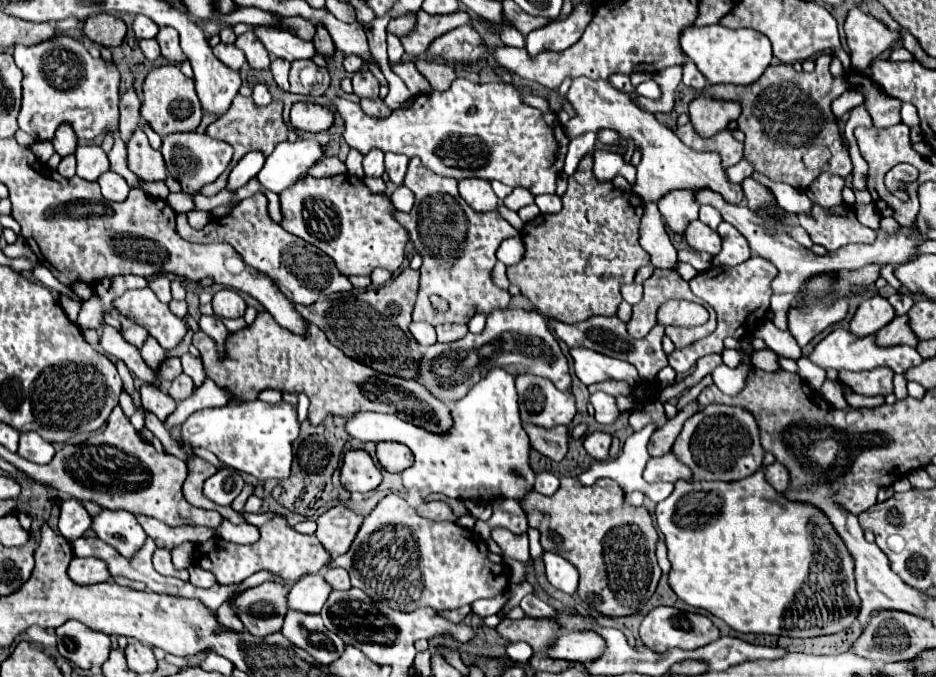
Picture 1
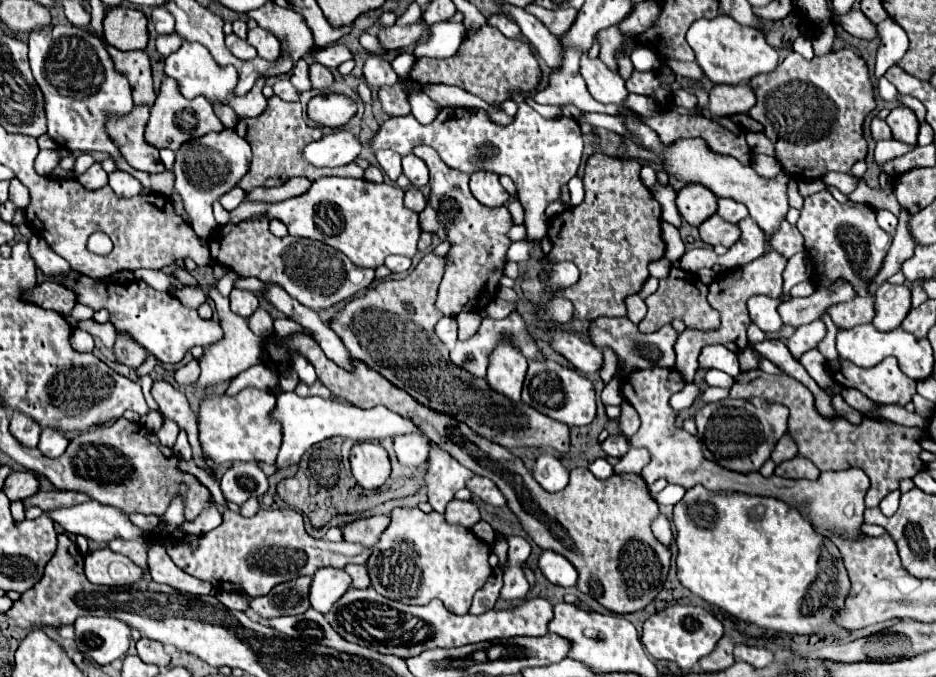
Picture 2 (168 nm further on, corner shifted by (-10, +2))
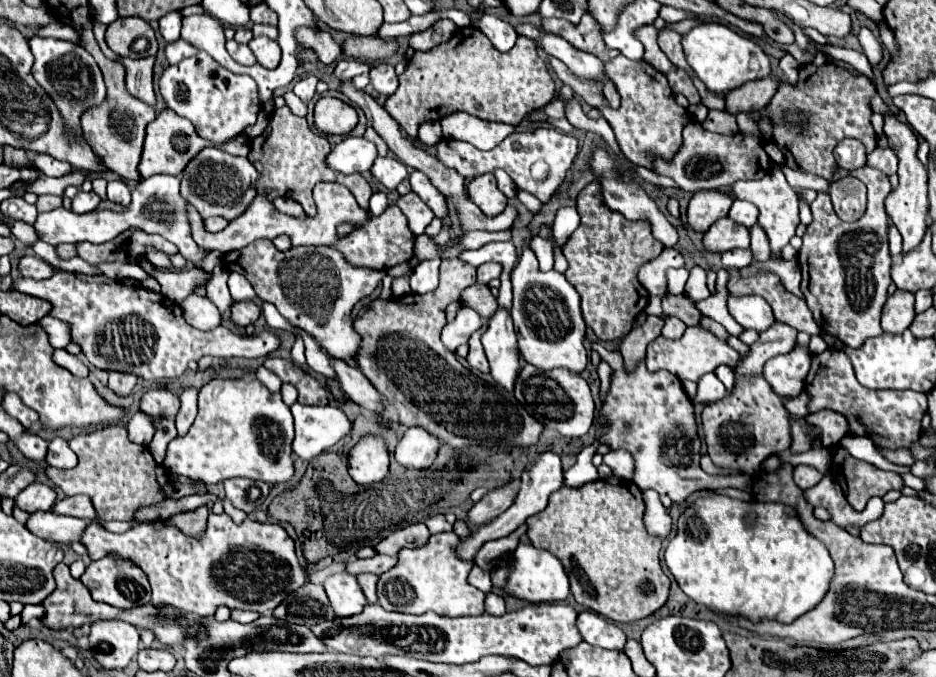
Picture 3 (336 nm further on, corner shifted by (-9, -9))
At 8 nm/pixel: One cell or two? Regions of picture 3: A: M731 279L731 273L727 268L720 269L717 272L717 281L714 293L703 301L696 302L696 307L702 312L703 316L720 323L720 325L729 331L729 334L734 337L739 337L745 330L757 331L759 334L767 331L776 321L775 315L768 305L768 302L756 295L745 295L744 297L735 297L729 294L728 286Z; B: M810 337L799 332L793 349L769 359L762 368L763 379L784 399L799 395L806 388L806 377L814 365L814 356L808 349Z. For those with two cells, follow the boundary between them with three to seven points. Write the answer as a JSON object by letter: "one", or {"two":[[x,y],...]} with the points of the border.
{"A":{"two":[[729,294],[727,311],[745,329]]},"B":"one"}

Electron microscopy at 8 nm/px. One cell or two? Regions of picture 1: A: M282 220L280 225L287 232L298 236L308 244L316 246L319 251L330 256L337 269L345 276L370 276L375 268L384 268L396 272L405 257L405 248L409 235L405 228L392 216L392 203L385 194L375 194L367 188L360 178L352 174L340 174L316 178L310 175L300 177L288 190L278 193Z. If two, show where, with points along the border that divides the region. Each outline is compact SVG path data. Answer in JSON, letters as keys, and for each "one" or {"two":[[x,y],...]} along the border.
{"A":"one"}

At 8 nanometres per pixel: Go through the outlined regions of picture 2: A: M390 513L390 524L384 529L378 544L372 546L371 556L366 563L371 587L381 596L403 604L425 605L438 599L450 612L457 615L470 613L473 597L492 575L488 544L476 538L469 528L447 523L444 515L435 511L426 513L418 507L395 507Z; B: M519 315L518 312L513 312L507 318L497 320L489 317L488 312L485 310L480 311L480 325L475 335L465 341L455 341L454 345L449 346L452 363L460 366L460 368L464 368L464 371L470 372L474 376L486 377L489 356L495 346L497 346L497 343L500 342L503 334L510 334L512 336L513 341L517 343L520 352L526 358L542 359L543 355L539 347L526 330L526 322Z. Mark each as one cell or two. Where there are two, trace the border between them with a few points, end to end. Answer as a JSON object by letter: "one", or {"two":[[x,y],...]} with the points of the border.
{"A":"one","B":"one"}

